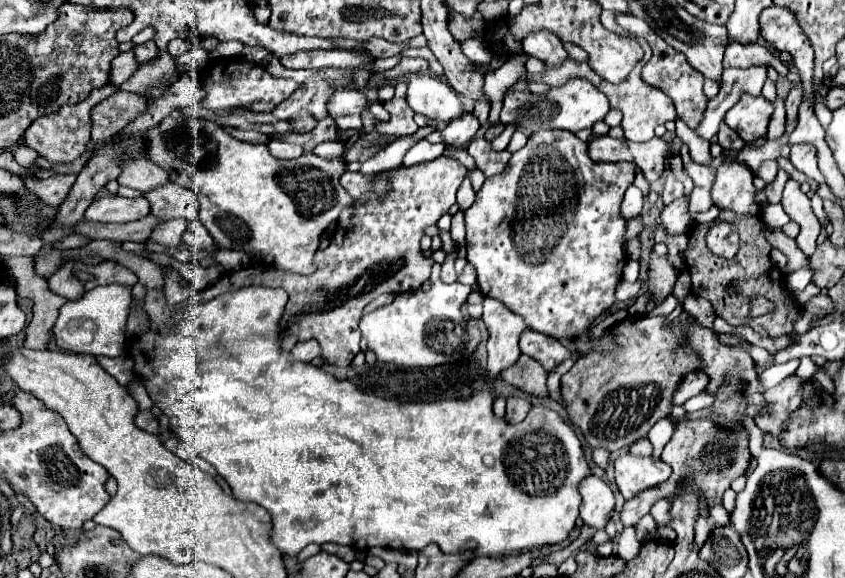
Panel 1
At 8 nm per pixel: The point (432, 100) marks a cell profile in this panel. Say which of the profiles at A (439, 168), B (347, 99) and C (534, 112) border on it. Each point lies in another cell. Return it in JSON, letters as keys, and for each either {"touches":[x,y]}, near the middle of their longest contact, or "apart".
{"A":"apart","B":"apart","C":"apart"}

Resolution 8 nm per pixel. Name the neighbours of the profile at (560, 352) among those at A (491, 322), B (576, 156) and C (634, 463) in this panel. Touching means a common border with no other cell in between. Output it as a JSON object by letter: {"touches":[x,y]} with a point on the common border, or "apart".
{"A":{"touches":[518,340]},"B":{"touches":[545,334]},"C":"apart"}

